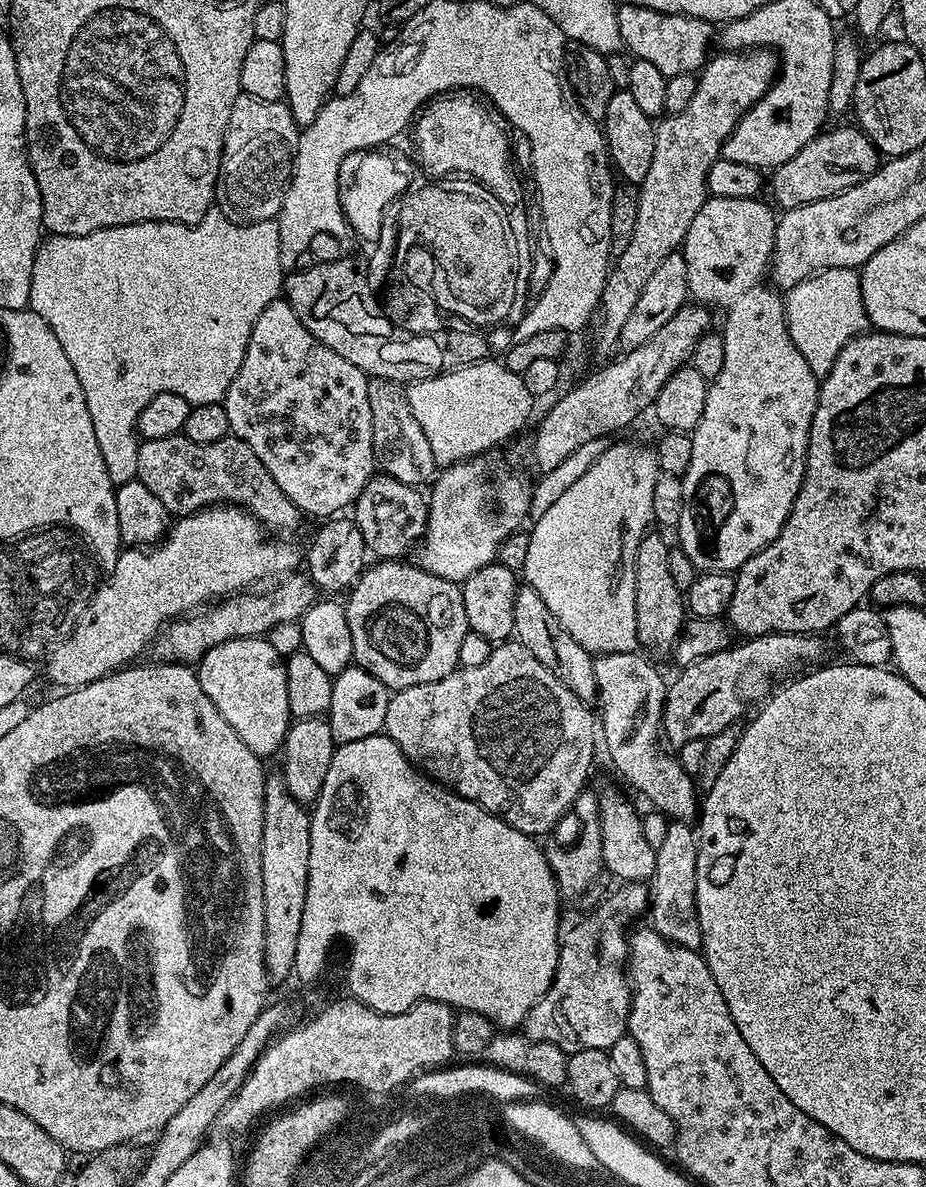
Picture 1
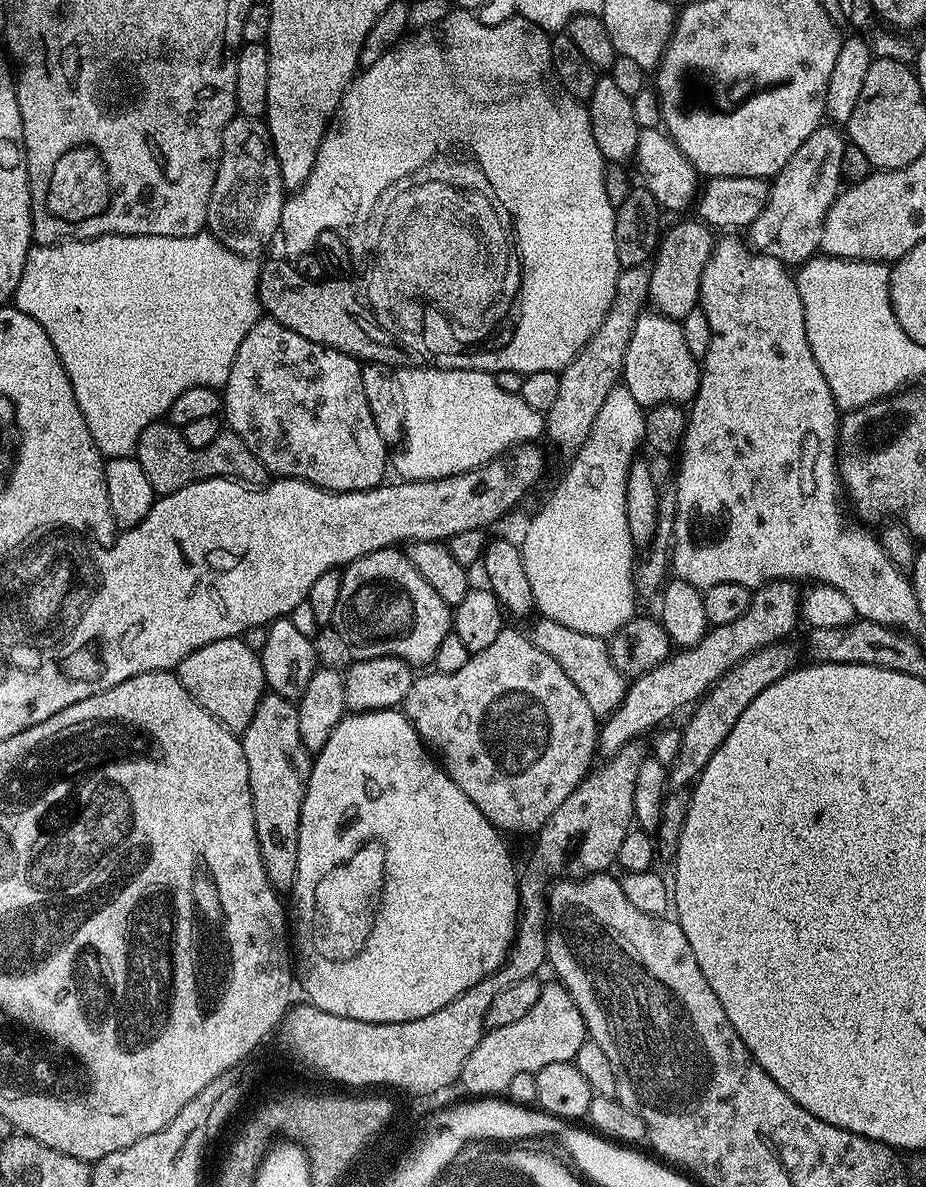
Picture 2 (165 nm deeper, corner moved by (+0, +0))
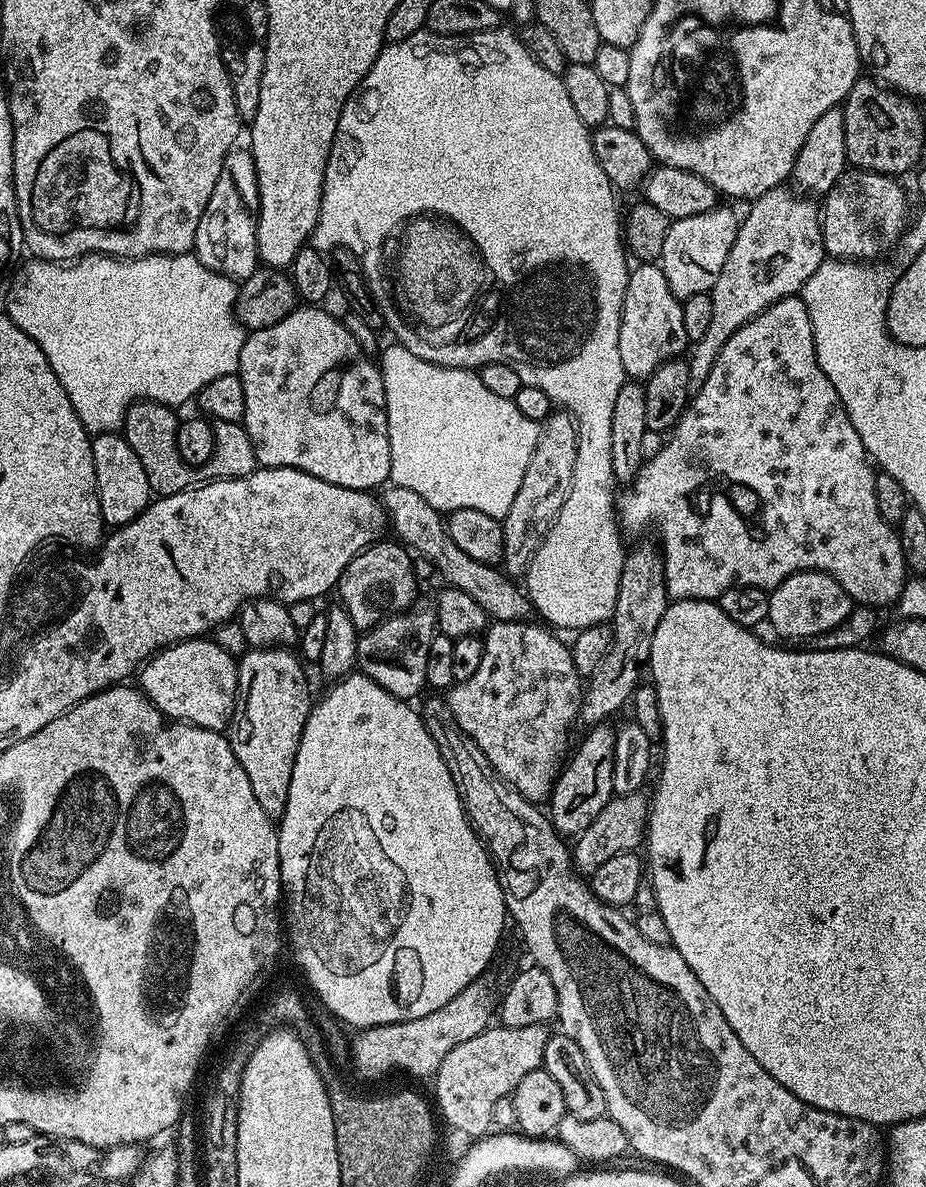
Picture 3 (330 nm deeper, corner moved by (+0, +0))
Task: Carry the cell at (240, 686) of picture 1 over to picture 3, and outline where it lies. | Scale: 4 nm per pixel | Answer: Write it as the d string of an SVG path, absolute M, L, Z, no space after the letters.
M197 638L184 640L180 644L169 644L167 648L161 648L152 659L144 661L139 676L140 691L169 720L182 720L186 724L215 732L224 732L231 725L238 694L238 660L237 657L226 654L226 650L222 650L215 639Z

